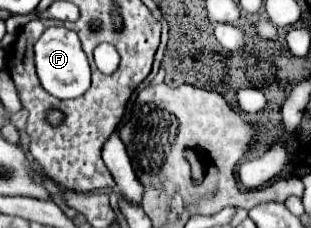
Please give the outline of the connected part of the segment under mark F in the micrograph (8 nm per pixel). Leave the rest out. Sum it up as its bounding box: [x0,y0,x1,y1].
[35,26,91,98]

